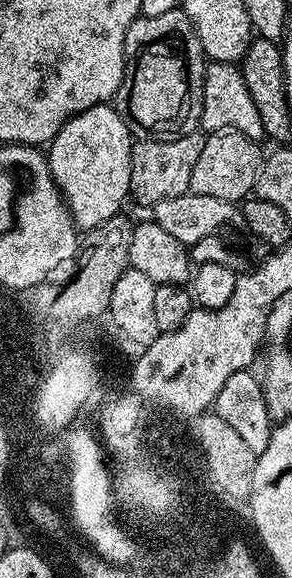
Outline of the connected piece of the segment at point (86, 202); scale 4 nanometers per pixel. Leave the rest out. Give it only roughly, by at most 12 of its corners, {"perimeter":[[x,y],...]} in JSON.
{"perimeter":[[116,105],[68,118],[47,146],[82,231],[122,213],[135,135]]}

